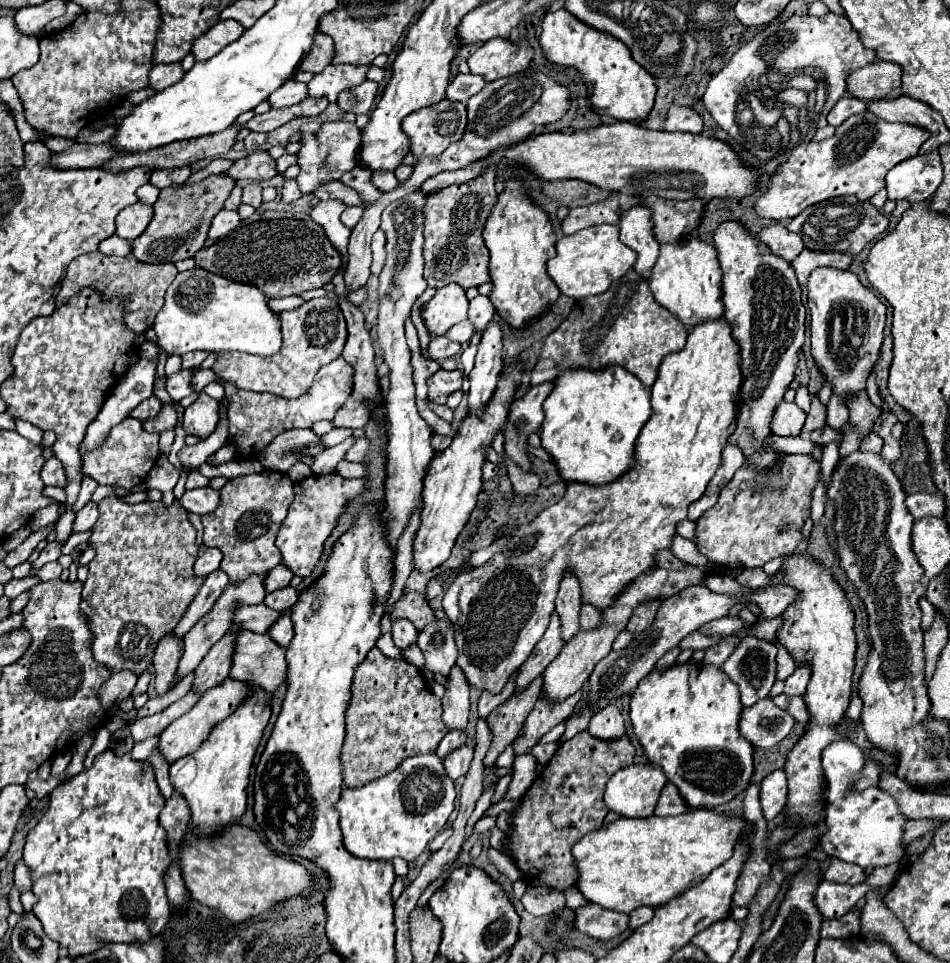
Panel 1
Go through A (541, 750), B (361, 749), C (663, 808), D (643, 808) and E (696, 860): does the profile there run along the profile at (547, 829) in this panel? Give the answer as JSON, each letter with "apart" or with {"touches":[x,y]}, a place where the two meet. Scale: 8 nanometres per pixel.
{"A":{"touches":[552,755]},"B":"apart","C":"apart","D":{"touches":[607,782]},"E":{"touches":[572,855]}}

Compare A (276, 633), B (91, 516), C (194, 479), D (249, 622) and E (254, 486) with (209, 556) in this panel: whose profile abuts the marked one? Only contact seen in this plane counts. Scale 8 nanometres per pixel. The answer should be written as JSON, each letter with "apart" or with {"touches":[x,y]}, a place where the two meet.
{"A":"apart","B":"apart","C":"apart","D":"apart","E":{"touches":[217,549]}}

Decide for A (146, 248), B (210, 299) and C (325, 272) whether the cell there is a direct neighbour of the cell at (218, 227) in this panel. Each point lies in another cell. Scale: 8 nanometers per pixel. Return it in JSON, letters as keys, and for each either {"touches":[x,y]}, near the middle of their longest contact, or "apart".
{"A":{"touches":[211,221]},"B":"apart","C":{"touches":[229,234]}}

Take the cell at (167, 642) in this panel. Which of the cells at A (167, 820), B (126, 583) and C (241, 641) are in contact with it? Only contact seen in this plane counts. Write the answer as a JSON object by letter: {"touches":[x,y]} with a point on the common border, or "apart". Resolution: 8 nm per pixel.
{"A":"apart","B":{"touches":[157,644]},"C":"apart"}

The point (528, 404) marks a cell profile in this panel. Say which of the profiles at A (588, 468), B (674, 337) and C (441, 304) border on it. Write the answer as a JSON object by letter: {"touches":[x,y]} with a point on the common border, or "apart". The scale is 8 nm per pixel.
{"A":{"touches":[542,407]},"B":{"touches":[542,383]},"C":"apart"}

